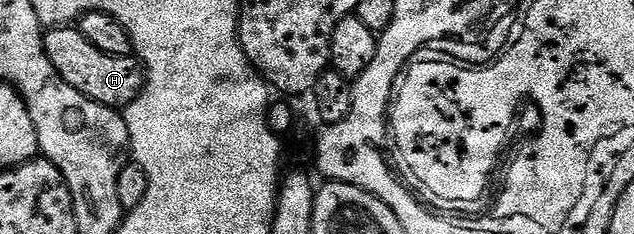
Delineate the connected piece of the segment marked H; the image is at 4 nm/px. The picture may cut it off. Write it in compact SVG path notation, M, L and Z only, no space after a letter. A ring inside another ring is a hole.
M68 25L65 27L52 27L44 34L43 44L45 45L45 53L49 57L49 61L53 61L53 69L57 69L57 73L69 85L73 85L73 89L77 89L77 93L85 93L85 97L89 97L93 101L97 101L106 107L116 109L125 109L133 101L137 101L137 97L142 94L145 84L145 68L138 58L131 55L110 55L109 53L101 53L101 49L97 49L97 45L93 45L83 34L79 32L78 26Z

